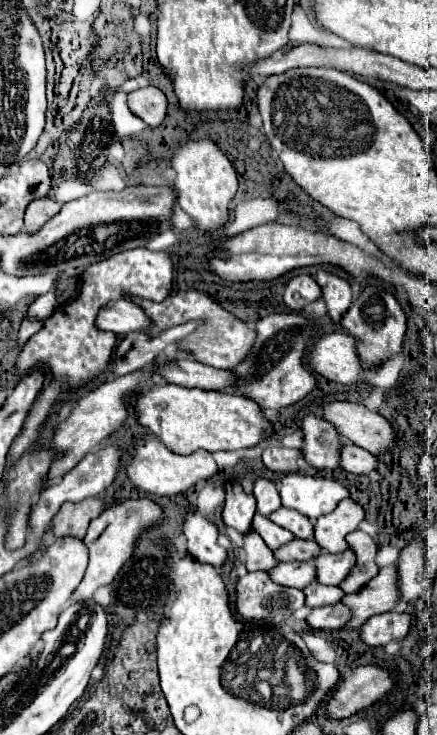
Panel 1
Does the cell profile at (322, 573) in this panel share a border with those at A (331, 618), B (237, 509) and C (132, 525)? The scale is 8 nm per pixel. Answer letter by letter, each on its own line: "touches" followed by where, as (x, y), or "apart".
A: apart
B: apart
C: apart

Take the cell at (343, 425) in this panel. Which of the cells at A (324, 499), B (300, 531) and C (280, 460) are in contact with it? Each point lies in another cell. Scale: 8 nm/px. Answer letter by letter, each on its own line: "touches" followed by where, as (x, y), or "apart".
A: apart
B: apart
C: apart

